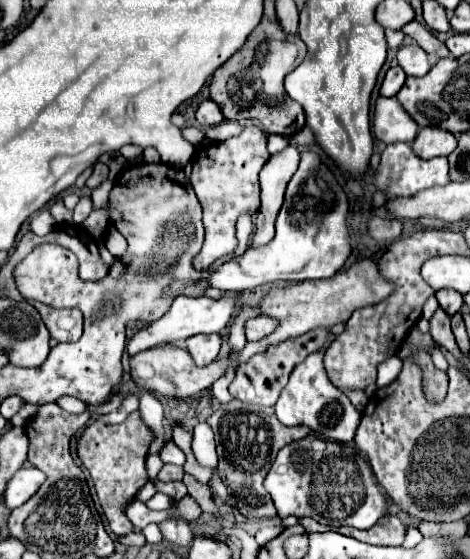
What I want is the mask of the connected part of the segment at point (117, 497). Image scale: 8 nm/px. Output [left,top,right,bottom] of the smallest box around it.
[76,410,154,536]

